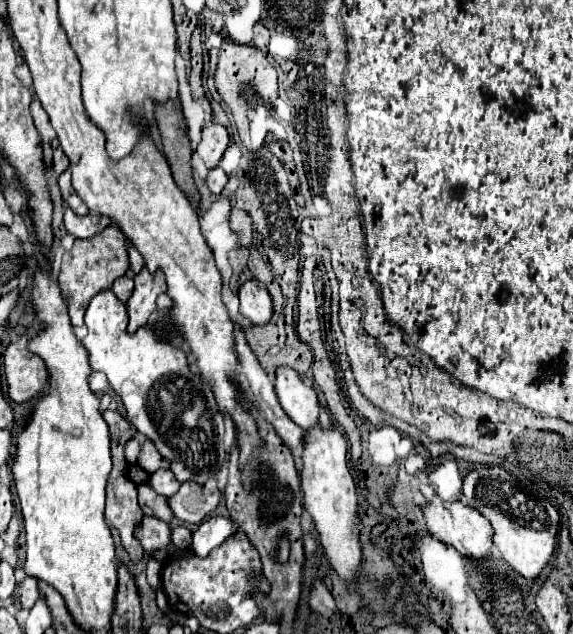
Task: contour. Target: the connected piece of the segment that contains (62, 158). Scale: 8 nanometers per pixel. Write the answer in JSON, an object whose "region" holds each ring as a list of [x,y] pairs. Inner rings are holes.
{"region":[[[57,138],[51,142],[51,146],[53,146],[53,170],[55,170],[55,174],[59,176],[63,170],[69,168],[69,160],[67,160],[65,152],[61,150],[61,144],[59,144]]]}

